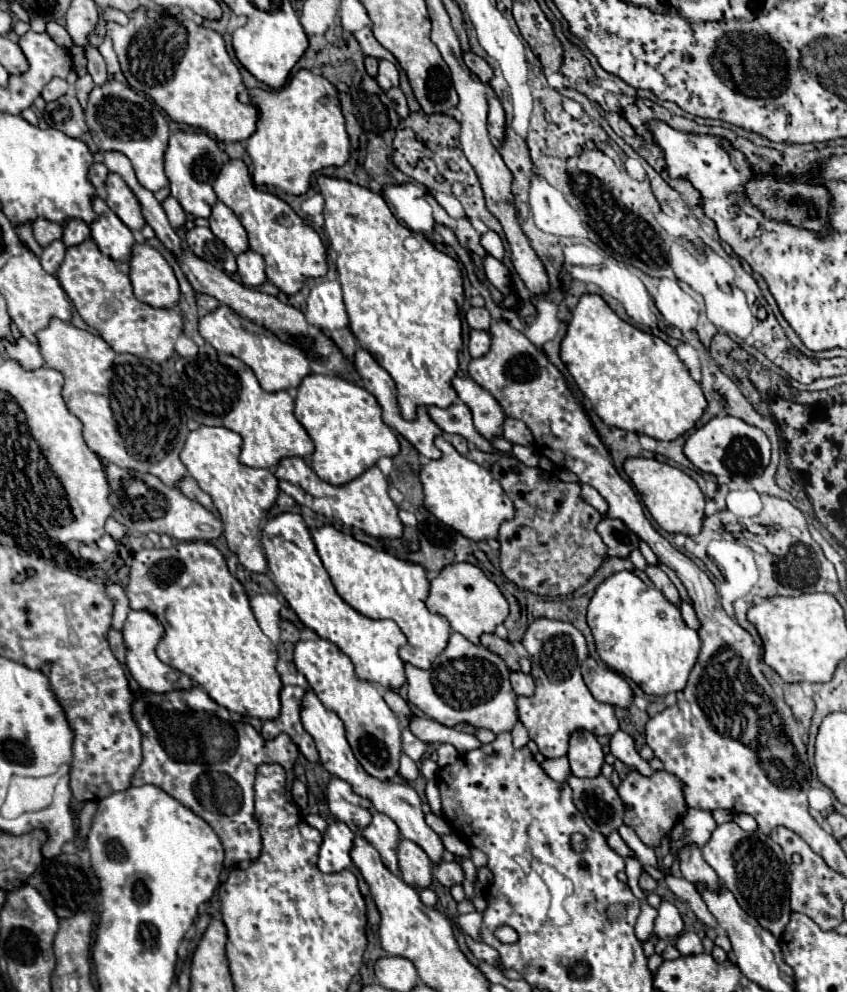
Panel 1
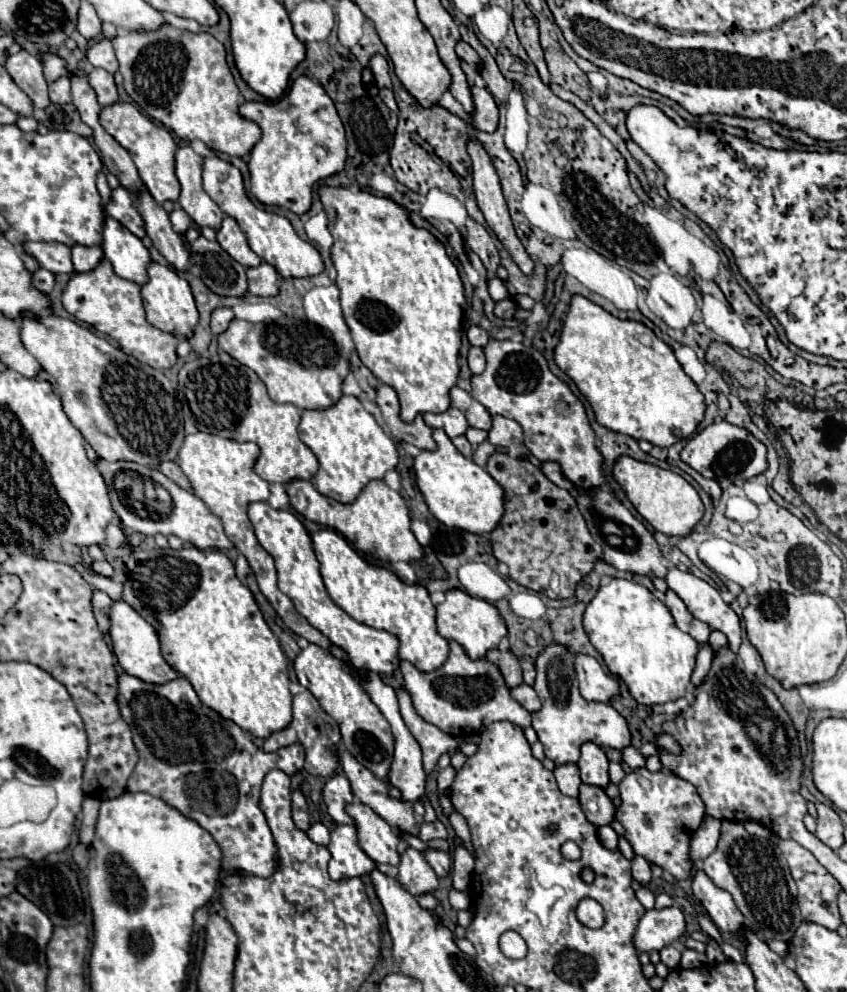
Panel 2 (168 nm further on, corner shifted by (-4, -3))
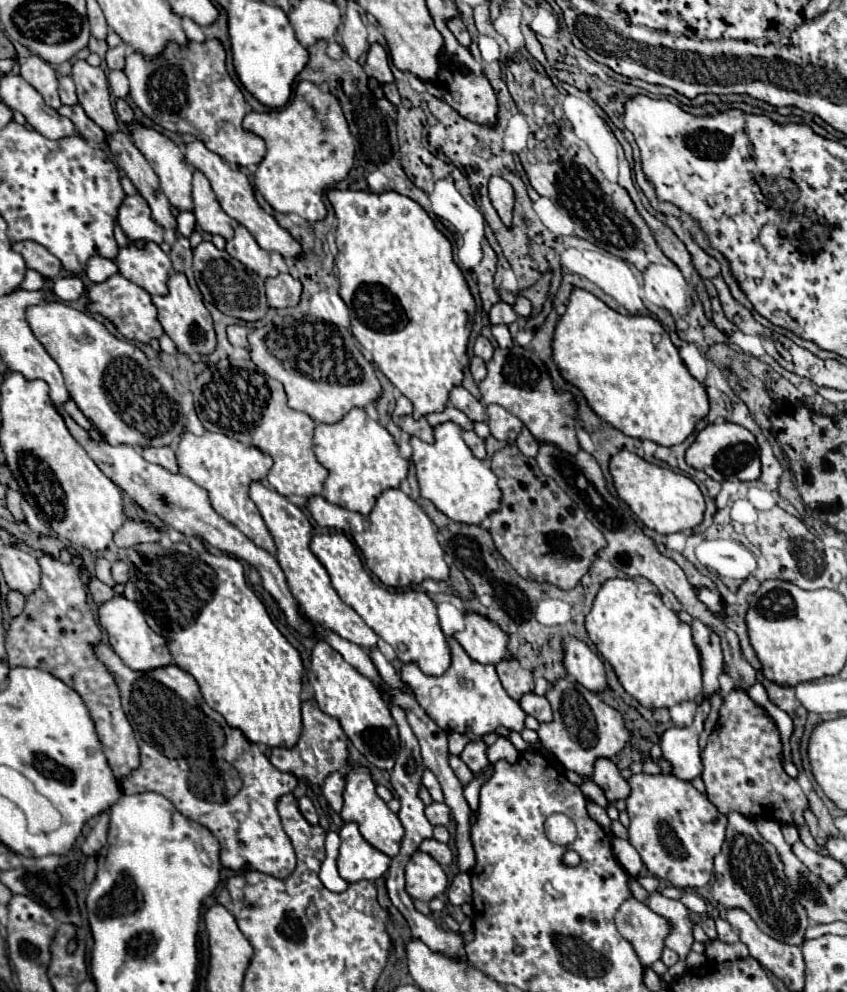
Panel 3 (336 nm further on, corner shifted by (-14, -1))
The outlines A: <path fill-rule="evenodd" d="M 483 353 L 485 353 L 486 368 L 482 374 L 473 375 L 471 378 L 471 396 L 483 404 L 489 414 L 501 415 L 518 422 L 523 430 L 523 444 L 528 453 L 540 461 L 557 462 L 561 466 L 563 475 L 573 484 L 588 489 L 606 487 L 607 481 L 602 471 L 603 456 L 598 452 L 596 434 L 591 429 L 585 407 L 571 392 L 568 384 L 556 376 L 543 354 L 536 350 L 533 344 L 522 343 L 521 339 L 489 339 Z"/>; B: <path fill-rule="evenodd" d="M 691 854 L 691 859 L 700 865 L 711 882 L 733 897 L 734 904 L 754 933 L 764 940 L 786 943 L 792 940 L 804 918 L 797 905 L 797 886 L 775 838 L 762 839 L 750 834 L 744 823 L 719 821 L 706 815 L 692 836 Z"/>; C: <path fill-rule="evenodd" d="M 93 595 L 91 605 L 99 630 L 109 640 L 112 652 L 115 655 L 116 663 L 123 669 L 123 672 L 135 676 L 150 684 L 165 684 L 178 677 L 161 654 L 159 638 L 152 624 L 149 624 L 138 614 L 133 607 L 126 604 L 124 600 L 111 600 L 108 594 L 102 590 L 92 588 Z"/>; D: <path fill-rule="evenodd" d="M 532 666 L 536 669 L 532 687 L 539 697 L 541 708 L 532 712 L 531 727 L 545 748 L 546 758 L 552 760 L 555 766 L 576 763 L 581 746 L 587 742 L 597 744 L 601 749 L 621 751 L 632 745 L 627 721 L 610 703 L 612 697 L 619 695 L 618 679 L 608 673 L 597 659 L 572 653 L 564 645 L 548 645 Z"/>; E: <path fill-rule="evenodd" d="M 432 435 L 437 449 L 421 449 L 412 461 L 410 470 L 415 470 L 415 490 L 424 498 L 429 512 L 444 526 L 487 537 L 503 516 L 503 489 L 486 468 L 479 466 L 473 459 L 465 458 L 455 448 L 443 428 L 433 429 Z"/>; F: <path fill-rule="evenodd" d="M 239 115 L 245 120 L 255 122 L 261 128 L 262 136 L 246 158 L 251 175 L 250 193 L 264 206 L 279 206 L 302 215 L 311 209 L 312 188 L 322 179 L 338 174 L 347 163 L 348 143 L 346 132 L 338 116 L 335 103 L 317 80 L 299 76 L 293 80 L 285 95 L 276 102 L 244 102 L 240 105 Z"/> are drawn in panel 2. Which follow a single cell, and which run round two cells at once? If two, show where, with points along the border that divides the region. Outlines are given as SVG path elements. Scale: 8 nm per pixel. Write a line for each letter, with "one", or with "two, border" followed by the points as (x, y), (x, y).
A: one
B: two, border (721, 821), (716, 846), (700, 864)
C: two, border (113, 601), (108, 609), (109, 627), (107, 635)
D: two, border (575, 653), (572, 663), (579, 692), (588, 700), (609, 703)
E: one
F: one

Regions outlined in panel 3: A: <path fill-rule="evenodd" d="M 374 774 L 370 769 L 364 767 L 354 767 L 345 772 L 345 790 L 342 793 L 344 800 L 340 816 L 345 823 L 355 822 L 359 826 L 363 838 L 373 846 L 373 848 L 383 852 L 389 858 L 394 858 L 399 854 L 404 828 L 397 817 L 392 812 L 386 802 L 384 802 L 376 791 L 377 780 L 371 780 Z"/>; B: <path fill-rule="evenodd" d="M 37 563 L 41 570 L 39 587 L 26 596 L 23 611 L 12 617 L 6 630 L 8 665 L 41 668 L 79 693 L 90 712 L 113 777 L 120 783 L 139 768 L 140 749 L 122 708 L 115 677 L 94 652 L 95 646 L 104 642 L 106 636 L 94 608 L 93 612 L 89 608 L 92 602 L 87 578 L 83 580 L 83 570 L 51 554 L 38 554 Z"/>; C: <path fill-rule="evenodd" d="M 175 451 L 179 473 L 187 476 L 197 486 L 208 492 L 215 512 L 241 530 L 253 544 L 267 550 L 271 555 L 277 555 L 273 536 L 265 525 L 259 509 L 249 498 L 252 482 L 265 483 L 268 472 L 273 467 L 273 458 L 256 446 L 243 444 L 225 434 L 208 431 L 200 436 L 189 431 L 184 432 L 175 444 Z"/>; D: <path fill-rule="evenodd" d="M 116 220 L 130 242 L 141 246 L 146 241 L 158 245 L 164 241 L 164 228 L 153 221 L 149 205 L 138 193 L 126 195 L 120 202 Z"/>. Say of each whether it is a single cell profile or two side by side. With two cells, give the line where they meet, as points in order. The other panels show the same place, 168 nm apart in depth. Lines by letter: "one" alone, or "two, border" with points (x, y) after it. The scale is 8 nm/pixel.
A: one
B: one
C: one
D: one

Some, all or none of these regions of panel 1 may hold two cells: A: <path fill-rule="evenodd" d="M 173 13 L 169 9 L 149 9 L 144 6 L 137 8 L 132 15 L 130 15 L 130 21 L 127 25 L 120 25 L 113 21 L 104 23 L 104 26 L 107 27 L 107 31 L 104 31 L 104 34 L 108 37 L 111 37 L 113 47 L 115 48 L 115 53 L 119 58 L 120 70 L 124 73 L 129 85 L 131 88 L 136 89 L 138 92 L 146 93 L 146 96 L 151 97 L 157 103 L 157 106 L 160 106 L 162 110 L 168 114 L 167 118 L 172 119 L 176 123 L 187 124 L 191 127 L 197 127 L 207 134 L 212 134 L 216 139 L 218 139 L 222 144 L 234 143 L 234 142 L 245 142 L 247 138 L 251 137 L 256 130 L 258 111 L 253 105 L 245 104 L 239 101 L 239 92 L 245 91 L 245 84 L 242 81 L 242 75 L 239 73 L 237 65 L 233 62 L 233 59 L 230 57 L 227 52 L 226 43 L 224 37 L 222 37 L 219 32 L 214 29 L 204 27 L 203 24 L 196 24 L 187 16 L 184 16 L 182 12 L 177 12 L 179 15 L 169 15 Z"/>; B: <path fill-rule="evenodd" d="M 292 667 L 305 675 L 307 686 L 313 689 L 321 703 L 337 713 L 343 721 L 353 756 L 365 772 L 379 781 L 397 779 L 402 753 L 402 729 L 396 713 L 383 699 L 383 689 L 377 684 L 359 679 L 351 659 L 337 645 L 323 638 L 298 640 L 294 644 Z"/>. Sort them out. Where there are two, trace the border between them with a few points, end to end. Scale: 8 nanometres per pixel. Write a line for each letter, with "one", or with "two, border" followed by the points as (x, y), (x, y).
A: one
B: one

